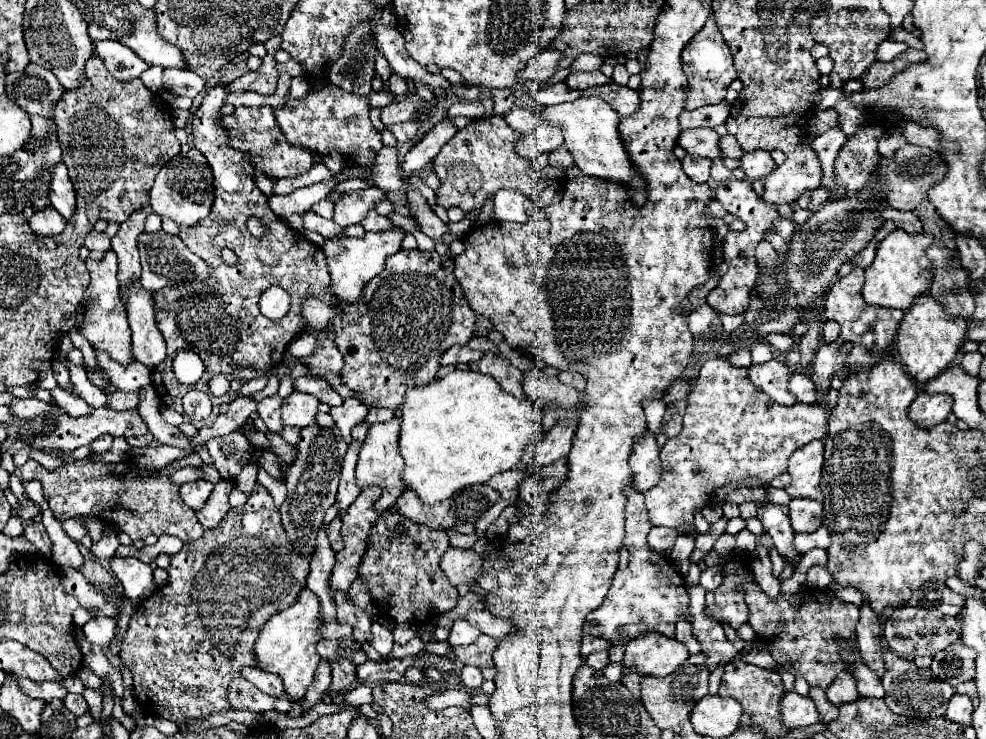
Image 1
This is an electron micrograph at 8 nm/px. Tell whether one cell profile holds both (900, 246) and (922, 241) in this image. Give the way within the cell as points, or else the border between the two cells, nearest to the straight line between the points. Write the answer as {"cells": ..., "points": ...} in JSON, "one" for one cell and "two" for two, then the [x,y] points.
{"cells":"one","points":[[912,248]]}

